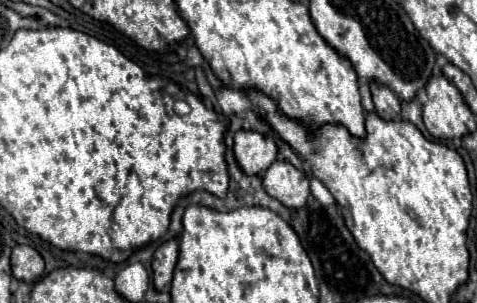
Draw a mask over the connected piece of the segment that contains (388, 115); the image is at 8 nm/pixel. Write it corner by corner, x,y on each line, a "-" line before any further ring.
369,81
369,87
371,87
371,95
373,95
373,103
375,103
377,115
381,119
395,119
395,117
399,117
399,107
401,107
399,97
383,83

